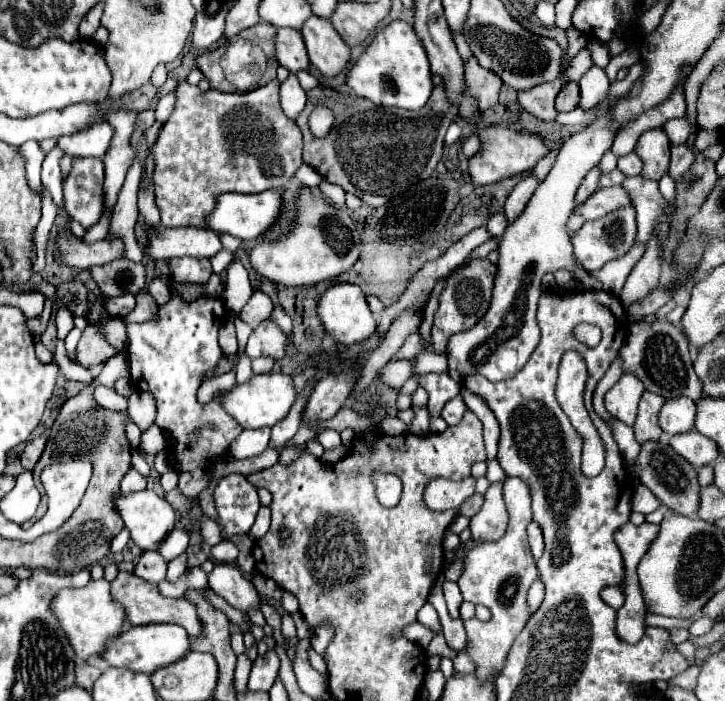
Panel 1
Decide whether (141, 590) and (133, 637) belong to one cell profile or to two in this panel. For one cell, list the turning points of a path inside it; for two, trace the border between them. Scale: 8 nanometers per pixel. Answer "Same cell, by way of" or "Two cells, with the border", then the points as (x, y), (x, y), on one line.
Two cells, with the border (128, 626), (145, 626), (148, 624), (172, 623), (182, 626), (184, 630), (187, 630), (187, 633), (191, 638)

